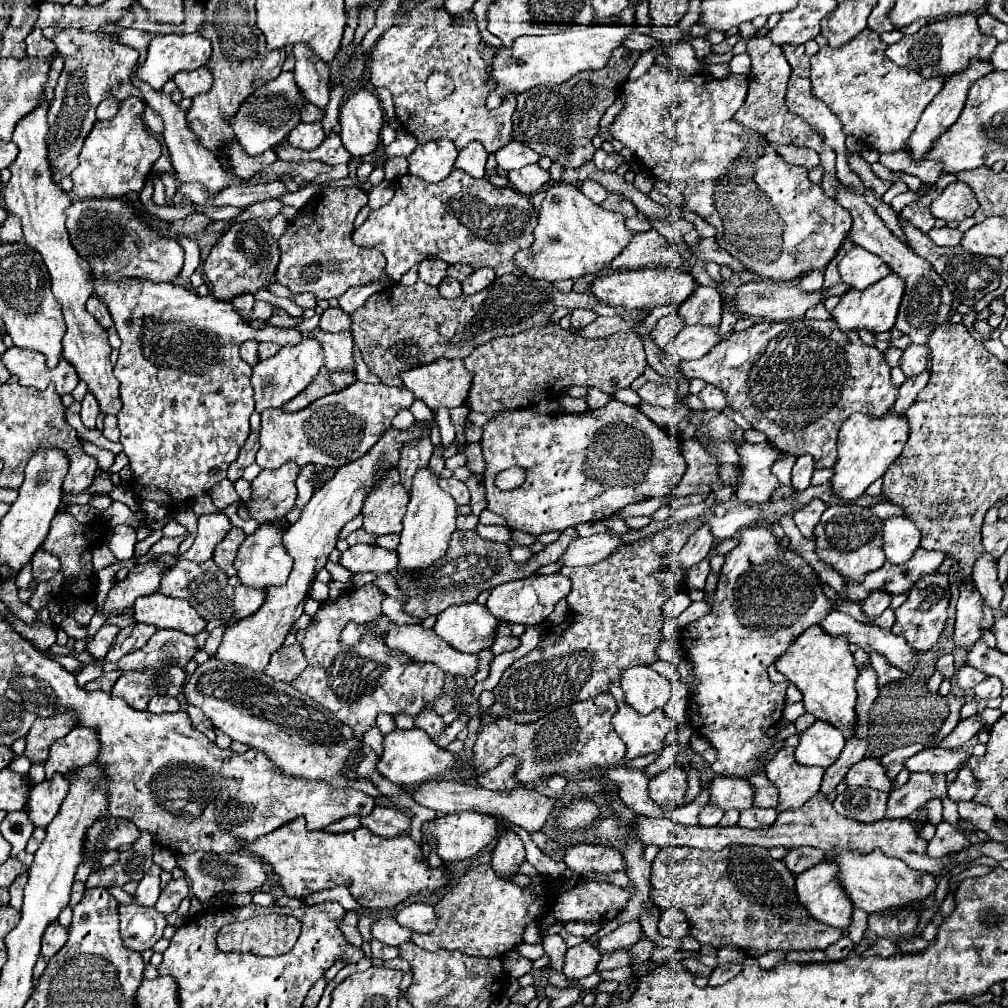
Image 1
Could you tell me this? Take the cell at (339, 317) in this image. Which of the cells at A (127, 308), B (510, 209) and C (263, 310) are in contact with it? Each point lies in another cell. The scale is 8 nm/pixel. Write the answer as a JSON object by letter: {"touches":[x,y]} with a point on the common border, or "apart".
{"A":{"touches":[332,332]},"B":{"touches":[344,310]},"C":"apart"}

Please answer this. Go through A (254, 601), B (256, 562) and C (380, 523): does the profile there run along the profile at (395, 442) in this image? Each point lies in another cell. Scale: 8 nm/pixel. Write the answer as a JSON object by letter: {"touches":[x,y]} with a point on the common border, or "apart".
{"A":{"touches":[256,611]},"B":{"touches":[291,564]},"C":{"touches":[375,488]}}

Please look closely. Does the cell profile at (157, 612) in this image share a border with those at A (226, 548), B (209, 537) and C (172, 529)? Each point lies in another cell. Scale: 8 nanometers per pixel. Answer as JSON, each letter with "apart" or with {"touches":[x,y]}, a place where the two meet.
{"A":"apart","B":"apart","C":"apart"}

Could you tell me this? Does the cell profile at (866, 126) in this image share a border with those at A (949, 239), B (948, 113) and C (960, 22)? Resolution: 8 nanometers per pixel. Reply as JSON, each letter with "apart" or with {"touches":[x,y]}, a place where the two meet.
{"A":"apart","B":{"touches":[922,113]},"C":{"touches":[910,68]}}

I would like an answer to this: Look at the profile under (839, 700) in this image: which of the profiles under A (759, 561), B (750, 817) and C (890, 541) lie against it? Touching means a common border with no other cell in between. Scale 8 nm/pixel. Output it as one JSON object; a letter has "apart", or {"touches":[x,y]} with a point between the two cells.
{"A":{"touches":[794,640]},"B":"apart","C":"apart"}

